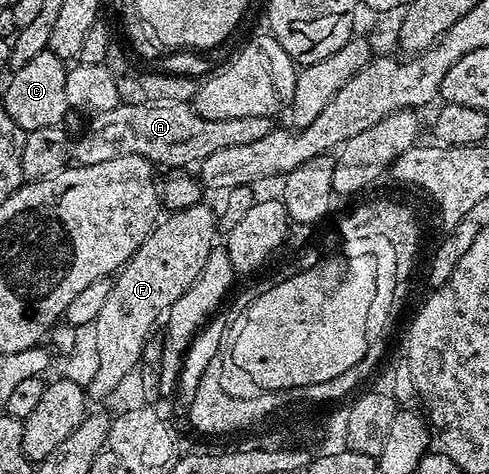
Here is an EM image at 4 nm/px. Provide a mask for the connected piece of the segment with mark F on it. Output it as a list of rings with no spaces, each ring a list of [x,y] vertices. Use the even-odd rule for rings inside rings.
[[[207,203],[172,211],[153,229],[151,235],[134,251],[123,269],[115,274],[110,295],[98,311],[96,329],[96,357],[100,362],[92,373],[90,393],[107,399],[118,383],[140,364],[144,345],[152,329],[165,316],[176,300],[198,279],[207,256],[218,241],[218,213]],[[217,237],[217,238],[216,238]],[[152,329],[152,330],[151,330]]]

